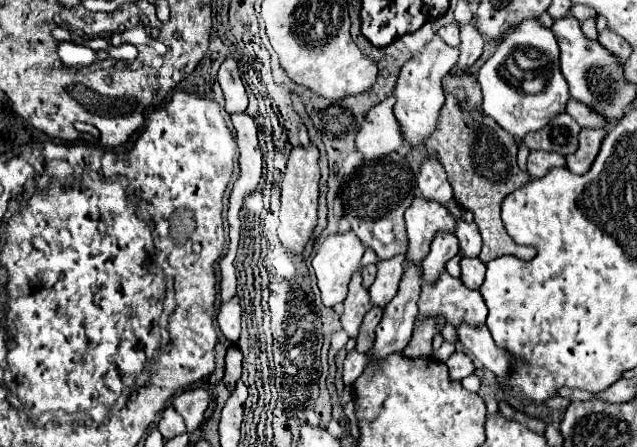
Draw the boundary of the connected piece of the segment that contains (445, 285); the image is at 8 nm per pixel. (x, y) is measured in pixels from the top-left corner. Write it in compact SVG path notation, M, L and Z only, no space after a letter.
M443 273L437 283L423 283L419 297L419 315L443 315L447 323L455 327L463 321L469 325L481 325L487 319L487 307L479 291L467 289L461 279Z

